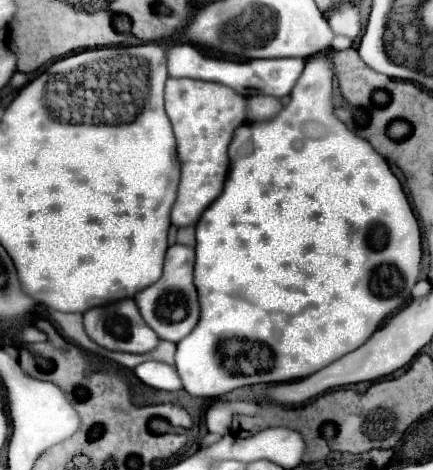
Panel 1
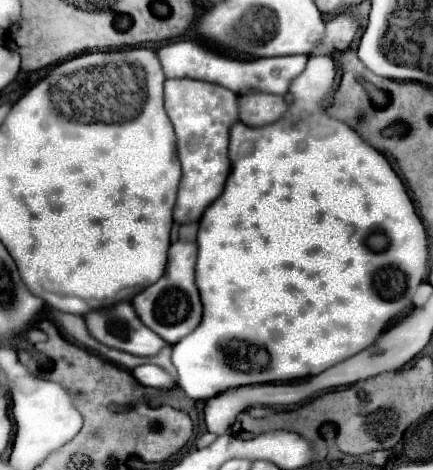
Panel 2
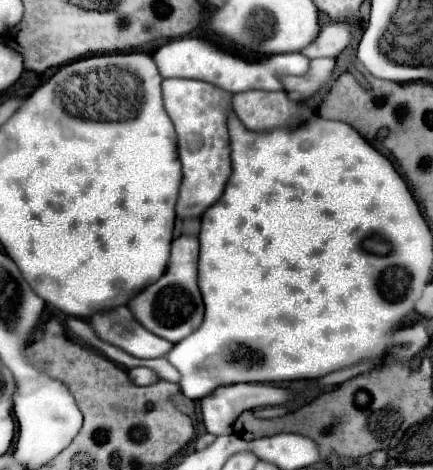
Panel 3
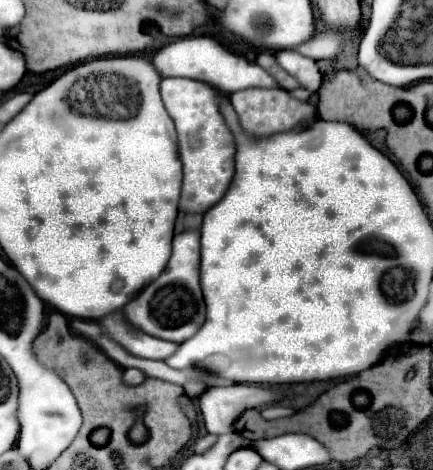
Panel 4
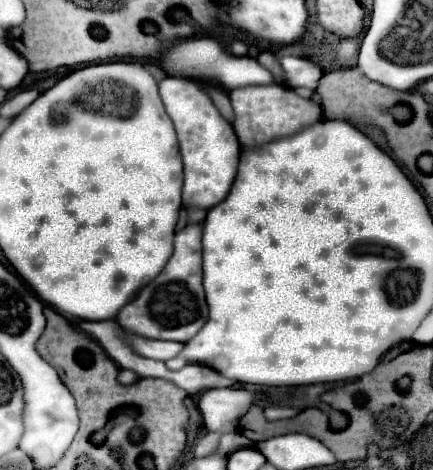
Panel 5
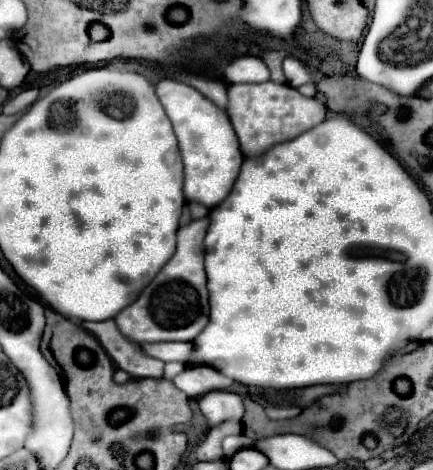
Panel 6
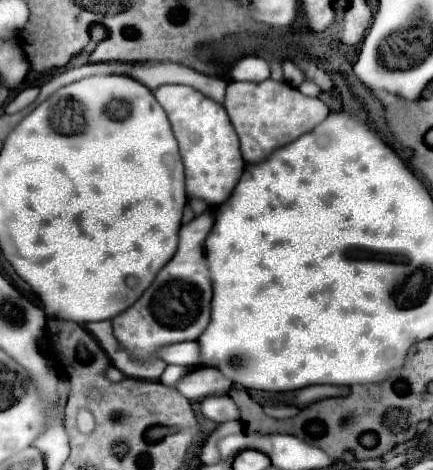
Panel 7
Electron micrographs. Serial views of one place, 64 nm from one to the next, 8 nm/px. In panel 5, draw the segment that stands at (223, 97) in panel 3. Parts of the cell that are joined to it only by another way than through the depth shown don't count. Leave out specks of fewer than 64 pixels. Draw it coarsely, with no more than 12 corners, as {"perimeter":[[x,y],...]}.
{"perimeter":[[166,76],[160,98],[184,162],[182,206],[224,200],[238,136],[196,80]]}

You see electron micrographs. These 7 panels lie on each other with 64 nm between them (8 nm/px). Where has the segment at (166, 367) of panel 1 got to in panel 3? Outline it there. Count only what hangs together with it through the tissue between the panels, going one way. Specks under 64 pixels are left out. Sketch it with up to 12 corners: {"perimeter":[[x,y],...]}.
{"perimeter":[[132,368],[128,374],[138,386],[160,380],[150,368]]}

